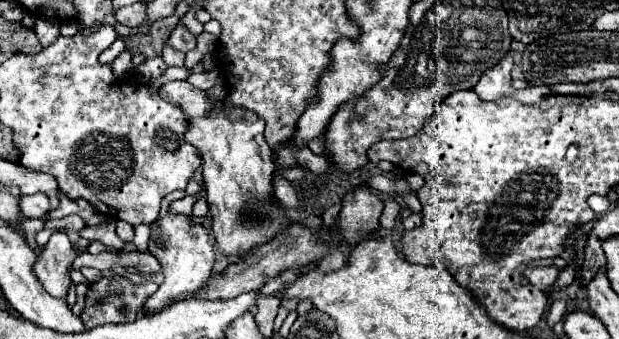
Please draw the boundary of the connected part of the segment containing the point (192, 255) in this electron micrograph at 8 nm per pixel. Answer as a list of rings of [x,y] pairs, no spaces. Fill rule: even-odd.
[[[173,212],[159,216],[157,226],[151,228],[149,252],[163,264],[165,282],[145,302],[147,314],[155,314],[155,312],[167,308],[175,296],[197,292],[213,274],[215,252],[213,252],[213,244],[211,244],[211,234],[201,224],[193,224],[191,216],[173,214]]]

